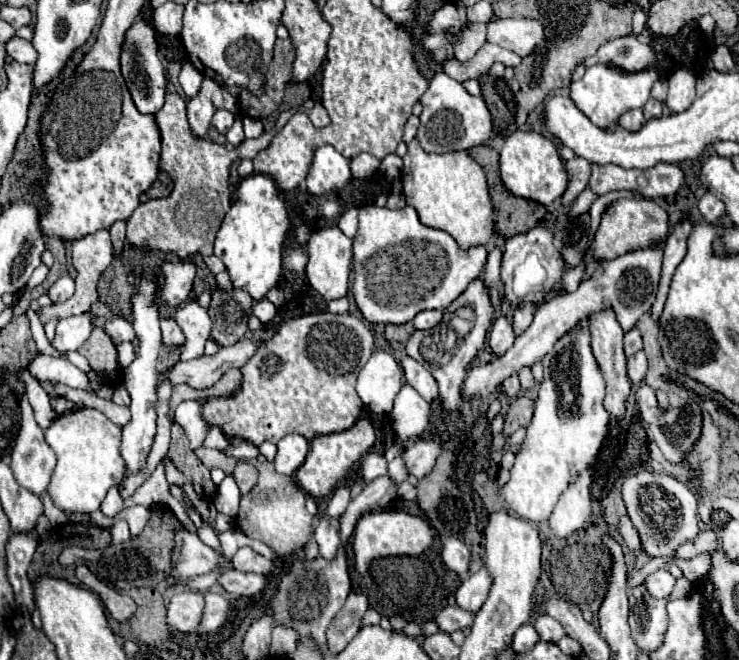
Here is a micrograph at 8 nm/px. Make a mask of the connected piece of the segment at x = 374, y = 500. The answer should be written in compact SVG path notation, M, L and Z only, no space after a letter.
M380 476L368 484L350 504L344 516L340 518L340 540L346 542L360 516L368 512L383 510L397 497L398 484L394 484L387 476Z

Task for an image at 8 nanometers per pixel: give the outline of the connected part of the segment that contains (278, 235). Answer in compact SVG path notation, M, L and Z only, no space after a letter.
M250 174L244 178L214 244L214 254L226 264L234 288L246 290L254 300L262 300L266 292L276 286L282 270L282 244L288 232L290 220L276 184L264 174Z

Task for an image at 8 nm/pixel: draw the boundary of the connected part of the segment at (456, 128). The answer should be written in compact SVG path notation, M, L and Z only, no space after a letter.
M442 70L430 78L430 86L420 98L420 104L424 106L424 110L420 114L418 140L424 152L446 154L446 152L468 150L484 144L492 136L492 116L484 104L484 98L470 96L460 82L452 80Z

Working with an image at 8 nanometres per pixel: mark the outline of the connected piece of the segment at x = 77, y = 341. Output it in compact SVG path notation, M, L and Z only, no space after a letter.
M92 310L80 314L80 316L72 316L72 318L58 322L54 348L58 352L78 350L88 340L88 336L94 328L94 322L96 322L96 314Z

